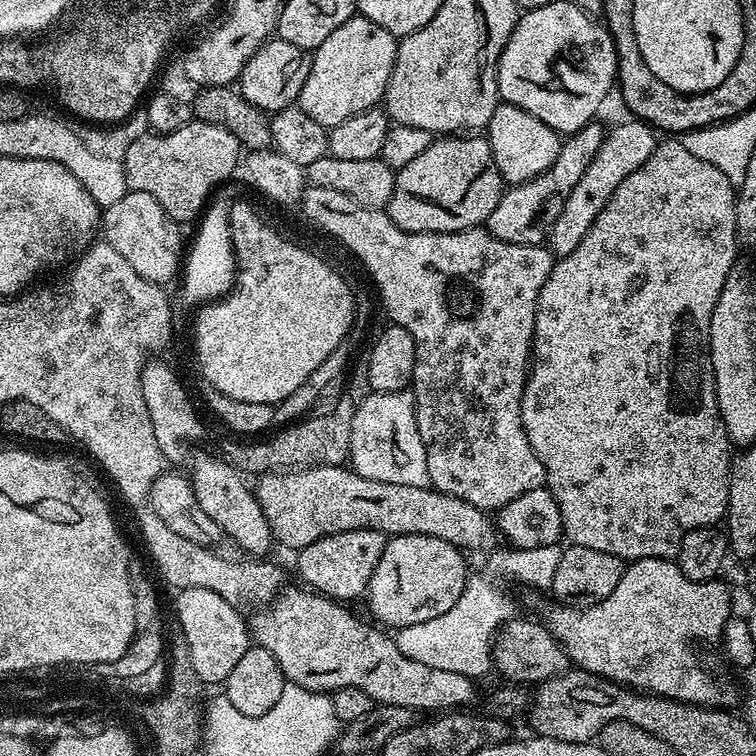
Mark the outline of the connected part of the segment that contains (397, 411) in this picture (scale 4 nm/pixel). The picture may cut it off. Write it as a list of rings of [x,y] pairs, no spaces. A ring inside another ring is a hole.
[[[369,391],[357,403],[350,430],[350,464],[358,474],[374,478],[378,482],[429,487],[426,450],[418,434],[416,398],[411,391]]]

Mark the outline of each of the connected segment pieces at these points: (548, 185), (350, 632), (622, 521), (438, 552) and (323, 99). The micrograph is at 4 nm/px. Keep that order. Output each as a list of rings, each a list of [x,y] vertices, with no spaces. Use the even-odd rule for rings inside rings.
[[[593,122],[582,126],[582,130],[563,137],[558,158],[542,174],[530,178],[521,184],[505,187],[502,198],[494,210],[490,210],[486,227],[494,238],[502,238],[502,242],[515,244],[543,245],[548,239],[548,231],[558,222],[558,214],[566,206],[566,198],[570,198],[570,190],[582,182],[582,174],[586,174],[586,166],[594,162],[594,154],[602,146],[606,135],[605,125]]]
[[[285,587],[271,603],[261,607],[264,608],[261,612],[253,611],[252,620],[250,616],[251,639],[259,647],[270,650],[274,658],[278,658],[285,681],[296,683],[308,691],[327,694],[343,688],[366,690],[366,694],[370,694],[370,698],[377,705],[406,706],[416,709],[420,714],[440,714],[445,710],[464,710],[469,707],[468,703],[476,696],[478,684],[475,679],[449,670],[431,669],[430,666],[412,661],[402,654],[395,639],[387,631],[379,627],[371,628],[348,609],[351,607],[345,606],[341,601],[331,600],[329,596],[319,595],[307,587],[299,587]]]
[[[668,138],[665,144],[664,141],[657,143],[656,148],[650,154],[650,158],[646,158],[646,162],[642,162],[642,166],[638,166],[638,170],[634,170],[627,176],[618,186],[618,190],[614,190],[610,202],[606,202],[606,206],[598,214],[598,218],[594,218],[594,222],[590,226],[590,230],[586,230],[582,242],[578,242],[578,246],[574,246],[574,250],[570,250],[570,254],[559,257],[553,263],[550,274],[538,294],[538,306],[536,307],[536,317],[534,318],[534,334],[532,335],[532,362],[528,370],[528,381],[522,394],[522,426],[526,430],[526,438],[530,442],[534,454],[538,454],[538,458],[542,462],[546,487],[554,494],[554,498],[558,502],[558,510],[562,510],[564,536],[567,539],[570,538],[569,541],[572,544],[586,546],[590,550],[602,550],[602,554],[614,554],[625,562],[641,560],[642,558],[670,560],[678,554],[678,550],[682,546],[682,538],[686,538],[686,534],[690,534],[690,530],[694,530],[695,528],[711,528],[719,525],[725,519],[728,511],[728,479],[730,478],[730,470],[732,469],[732,456],[730,455],[730,451],[728,452],[730,441],[724,429],[724,423],[722,422],[720,413],[716,410],[716,379],[714,378],[712,359],[710,358],[710,318],[714,314],[714,306],[718,302],[718,294],[722,294],[722,286],[726,286],[726,278],[730,274],[732,267],[737,263],[737,195],[737,189],[722,170],[718,170],[718,167],[712,165],[710,162],[703,161],[697,155],[690,154],[689,150],[686,150],[686,146],[680,144],[679,139]]]
[[[393,536],[374,566],[374,574],[368,583],[366,601],[368,608],[381,620],[381,625],[392,630],[427,622],[443,614],[462,594],[470,575],[465,553],[442,538],[429,536]]]
[[[351,16],[311,53],[312,65],[306,86],[302,86],[300,91],[299,108],[306,110],[314,122],[329,129],[338,126],[338,122],[346,122],[346,118],[354,118],[354,114],[365,112],[367,108],[377,107],[388,88],[397,43],[397,37],[365,16]]]

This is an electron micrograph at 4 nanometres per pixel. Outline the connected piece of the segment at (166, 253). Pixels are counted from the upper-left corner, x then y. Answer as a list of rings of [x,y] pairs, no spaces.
[[[129,191],[114,206],[103,209],[102,212],[102,236],[142,278],[154,282],[157,286],[167,285],[167,280],[177,279],[182,268],[182,253],[186,244],[180,241],[181,225],[177,221],[170,219],[166,210],[150,198],[150,194]]]

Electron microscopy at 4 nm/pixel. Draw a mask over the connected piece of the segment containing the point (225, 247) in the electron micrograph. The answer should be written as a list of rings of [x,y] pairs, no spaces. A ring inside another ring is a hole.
[[[233,182],[221,185],[215,193],[214,201],[209,203],[201,215],[199,228],[193,244],[190,244],[187,258],[182,270],[182,296],[190,304],[202,306],[215,301],[231,291],[236,277],[236,254],[233,250],[232,235],[230,234],[229,218],[238,197],[240,188]]]

